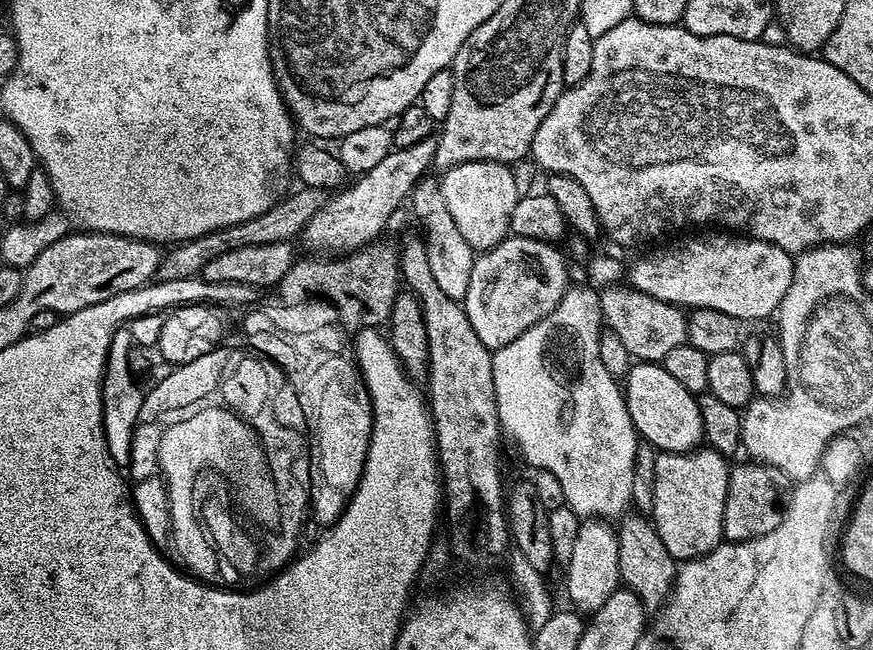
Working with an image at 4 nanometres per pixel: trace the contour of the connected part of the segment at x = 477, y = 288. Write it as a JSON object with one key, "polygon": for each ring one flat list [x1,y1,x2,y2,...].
{"polygon":[[509,236,498,246,477,257,463,304,475,333,488,348,500,350,509,347,525,332,522,328,516,328,516,320,520,320,520,316,516,316,516,312,520,312,520,308,516,308,516,296,520,296,520,292,516,292,516,284,512,284,512,280,520,280,520,244,536,244,538,241]]}

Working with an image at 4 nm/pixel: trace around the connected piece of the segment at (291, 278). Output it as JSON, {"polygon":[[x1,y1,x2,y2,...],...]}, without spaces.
{"polygon":[[373,242,357,252,340,254,335,258,297,259,291,270,280,280,279,299,286,304,302,304,306,294,323,298,336,307,340,324,348,330,379,329,387,325,394,310,396,297,402,292,402,275,400,248,384,243]]}

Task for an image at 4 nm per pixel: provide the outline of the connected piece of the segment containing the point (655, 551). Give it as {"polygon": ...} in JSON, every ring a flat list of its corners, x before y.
{"polygon":[[636,512,625,513,617,531,619,538,619,572,625,587,643,602,645,611,655,612,667,602,676,579,677,563,657,534,655,525]]}

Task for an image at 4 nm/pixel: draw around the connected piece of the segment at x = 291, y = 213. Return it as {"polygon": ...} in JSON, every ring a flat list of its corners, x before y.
{"polygon":[[297,187,293,196,285,195,277,200,276,205,246,222,238,222,234,226,219,228,213,232,207,232,205,236,199,236,193,240,185,240,179,246,172,246,163,253,160,265,155,274,159,283,178,282,178,278,199,277,203,273,206,262,214,262,222,254,230,254,230,250,238,250,242,246,260,246,262,244,283,244,292,242,303,233,304,227,326,206,330,199,329,189]]}

